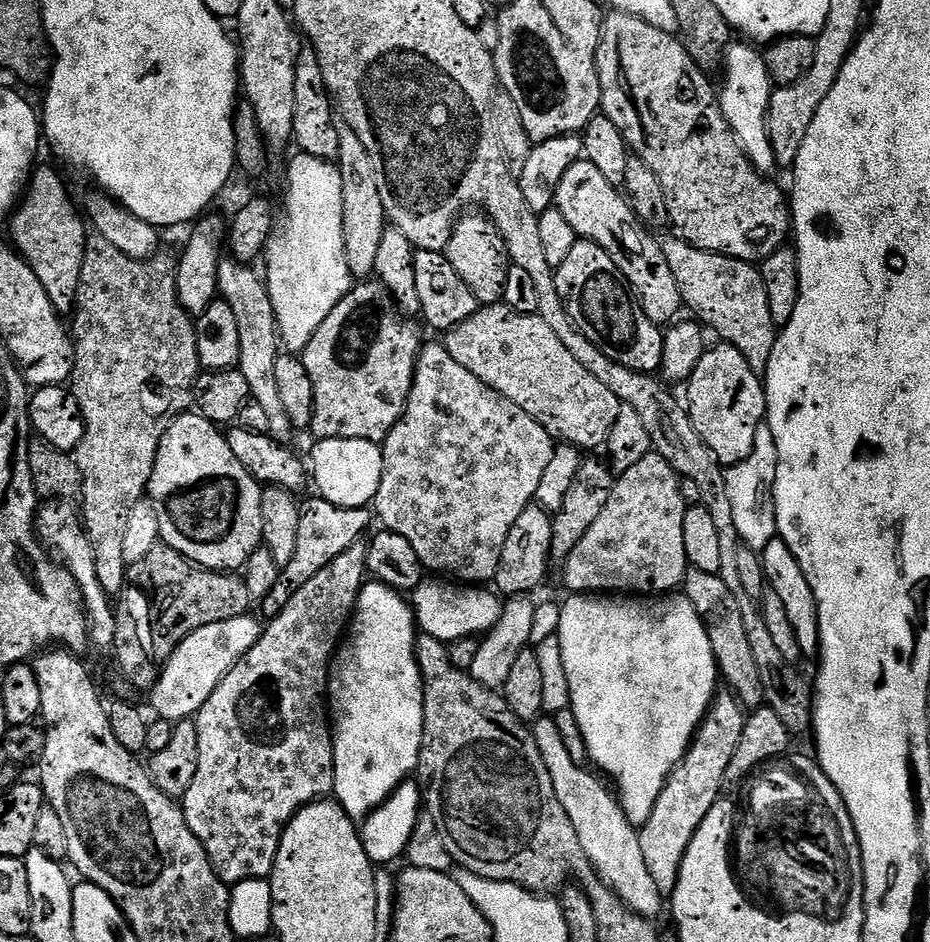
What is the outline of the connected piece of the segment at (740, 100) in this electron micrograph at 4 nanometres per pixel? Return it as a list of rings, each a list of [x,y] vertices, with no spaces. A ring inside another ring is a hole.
[[[730,43],[728,51],[724,54],[722,61],[724,85],[719,85],[718,88],[720,109],[730,130],[736,135],[736,141],[744,145],[744,152],[752,161],[753,166],[760,173],[768,174],[771,173],[771,168],[777,167],[768,133],[768,107],[774,85],[771,78],[768,77],[763,55],[751,43],[740,43],[744,44]]]

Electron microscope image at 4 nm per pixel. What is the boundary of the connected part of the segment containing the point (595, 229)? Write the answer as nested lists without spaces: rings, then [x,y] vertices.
[[[583,158],[577,160],[574,166],[570,166],[570,170],[566,170],[566,174],[562,174],[562,182],[558,182],[554,207],[562,214],[562,218],[566,218],[566,222],[570,222],[577,237],[592,240],[610,254],[614,266],[618,266],[621,276],[630,285],[636,299],[640,301],[641,310],[646,314],[646,318],[650,318],[650,322],[668,326],[681,315],[679,312],[682,312],[682,301],[678,282],[674,282],[674,274],[670,274],[670,266],[666,266],[666,254],[660,249],[660,240],[652,237],[655,235],[641,224],[632,212],[632,207],[628,205],[627,199],[622,195],[621,189],[615,184],[606,182],[604,175],[589,160]]]

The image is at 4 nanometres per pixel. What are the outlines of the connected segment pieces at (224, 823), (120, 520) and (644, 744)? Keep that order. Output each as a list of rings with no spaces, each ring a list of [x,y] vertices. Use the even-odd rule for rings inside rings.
[[[367,543],[350,546],[326,570],[318,570],[277,616],[267,621],[258,642],[225,674],[194,719],[198,730],[198,774],[182,797],[184,817],[225,884],[271,877],[280,835],[299,808],[333,795],[336,786],[332,725],[326,711],[328,669],[349,627],[356,599],[366,583]]]
[[[99,234],[88,237],[72,318],[70,331],[76,353],[70,391],[84,419],[82,442],[78,442],[74,453],[76,465],[82,474],[82,519],[94,550],[98,582],[102,582],[102,590],[106,590],[109,597],[116,598],[124,590],[130,567],[122,555],[122,541],[126,535],[130,510],[134,510],[138,501],[145,499],[158,446],[166,430],[176,417],[185,415],[194,404],[196,377],[202,371],[196,325],[193,317],[178,302],[176,260],[173,257],[157,254],[149,260],[135,260]]]
[[[572,594],[567,598],[568,601],[560,604],[561,622],[558,635],[561,642],[562,666],[565,667],[569,682],[571,710],[574,718],[578,718],[582,738],[586,738],[589,761],[593,765],[597,764],[601,768],[599,771],[614,785],[620,809],[624,811],[628,821],[639,826],[646,822],[646,818],[650,818],[650,810],[654,810],[654,802],[658,802],[658,794],[662,794],[668,775],[678,767],[681,758],[688,752],[692,737],[704,721],[708,707],[717,695],[718,671],[714,650],[710,650],[710,638],[706,638],[706,626],[702,618],[698,618],[698,610],[694,610],[688,597],[683,594]]]

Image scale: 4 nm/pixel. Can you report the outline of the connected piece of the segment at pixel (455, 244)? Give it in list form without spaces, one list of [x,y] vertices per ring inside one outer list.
[[[487,214],[468,215],[461,215],[452,228],[452,237],[446,249],[448,261],[450,266],[454,266],[458,278],[462,278],[466,286],[470,286],[477,305],[501,303],[506,290],[506,274],[510,267],[506,242]]]

